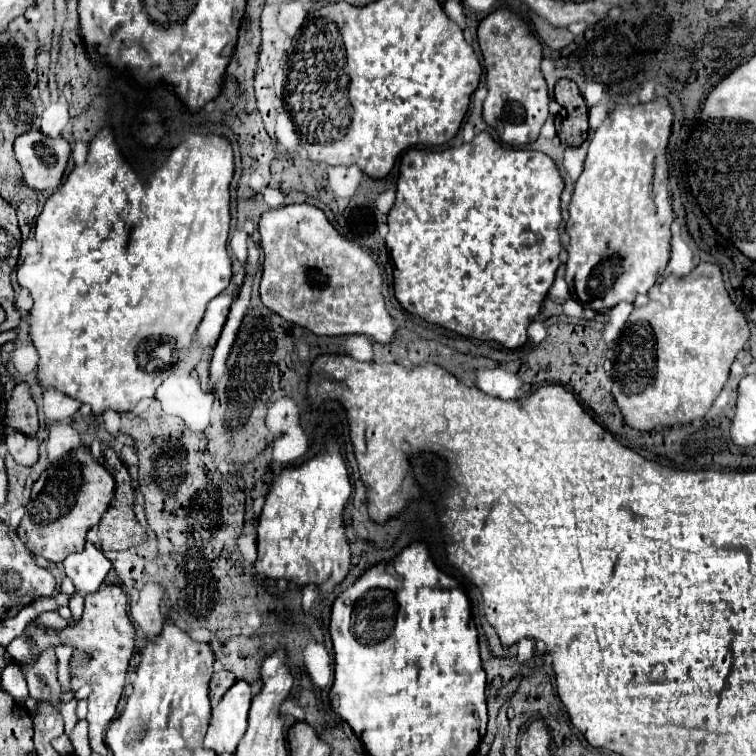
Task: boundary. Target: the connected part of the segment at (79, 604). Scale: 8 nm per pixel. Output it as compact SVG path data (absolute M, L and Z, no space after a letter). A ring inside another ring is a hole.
M76 593L72 599L70 599L70 611L72 611L72 619L74 621L80 621L82 617L82 609L84 609L84 597L80 593Z

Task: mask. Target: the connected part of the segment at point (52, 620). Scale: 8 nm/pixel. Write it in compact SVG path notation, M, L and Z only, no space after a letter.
M50 611L50 613L42 613L42 615L38 615L38 617L34 619L34 623L36 623L38 627L52 629L52 631L62 631L62 629L68 625L68 621L62 619L56 611Z

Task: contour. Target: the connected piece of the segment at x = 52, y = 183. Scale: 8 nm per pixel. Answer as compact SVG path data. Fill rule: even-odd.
M28 131L16 137L14 153L28 187L56 189L70 159L70 145L64 137L48 137L42 131Z

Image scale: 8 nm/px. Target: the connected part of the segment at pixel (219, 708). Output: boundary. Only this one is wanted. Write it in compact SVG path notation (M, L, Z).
M236 681L234 689L222 697L222 701L212 709L210 727L204 739L204 747L222 753L236 753L236 747L248 727L248 709L252 693L246 681Z

